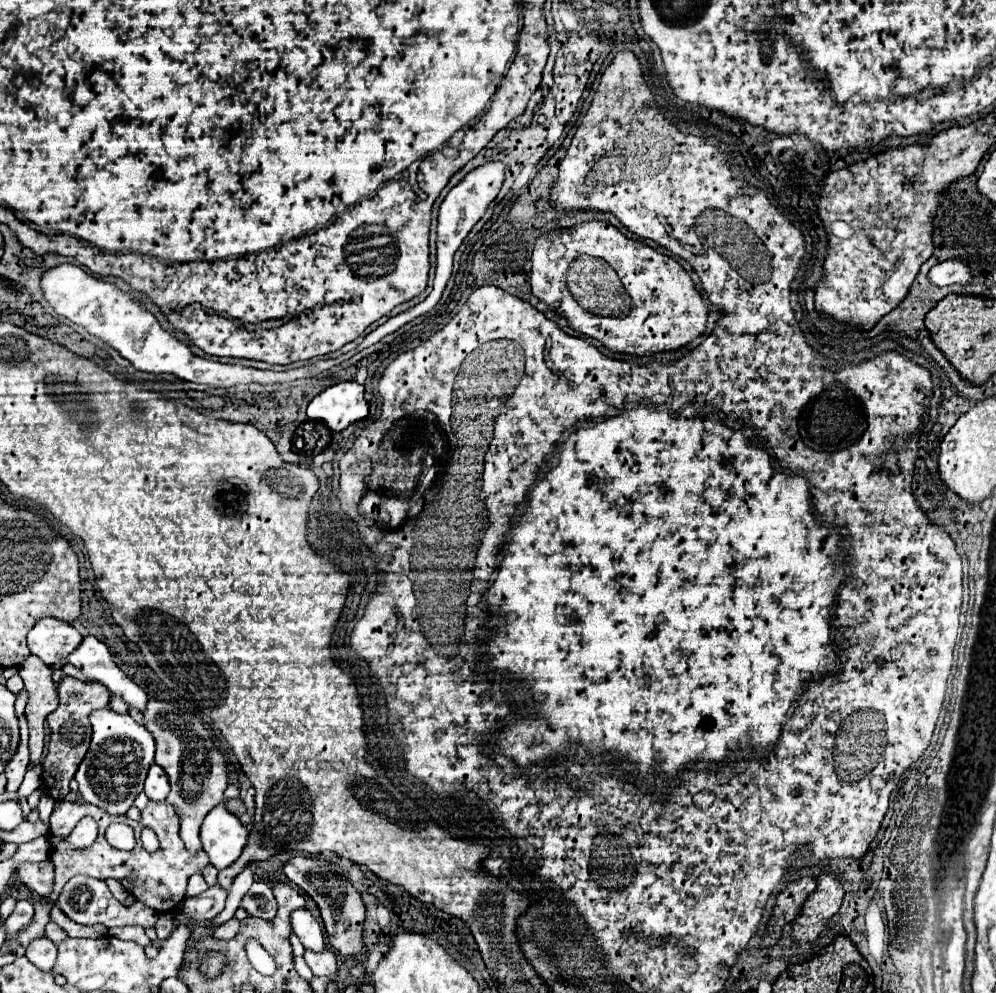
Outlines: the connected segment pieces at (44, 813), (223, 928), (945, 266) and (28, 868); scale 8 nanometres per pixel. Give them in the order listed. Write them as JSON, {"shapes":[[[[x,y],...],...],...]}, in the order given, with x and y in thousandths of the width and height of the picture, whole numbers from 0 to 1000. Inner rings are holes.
{"shapes":[[[[41,802],[41,806],[39,806],[39,822],[41,822],[41,828],[49,830],[51,814],[53,814],[53,806],[49,802]]],[[[232,924],[230,928],[222,931],[222,933],[214,939],[214,945],[218,945],[218,947],[232,947],[234,941],[238,941],[238,937],[240,937],[240,926]]],[[[951,262],[945,266],[939,266],[931,280],[939,288],[953,288],[953,286],[971,286],[975,284],[975,272],[965,262]]],[[[49,866],[45,868],[39,868],[39,870],[21,870],[17,874],[17,880],[19,880],[19,886],[23,890],[27,890],[31,896],[35,896],[37,900],[41,902],[49,902],[51,900],[51,894],[53,894],[53,880],[55,880],[55,874]]]]}

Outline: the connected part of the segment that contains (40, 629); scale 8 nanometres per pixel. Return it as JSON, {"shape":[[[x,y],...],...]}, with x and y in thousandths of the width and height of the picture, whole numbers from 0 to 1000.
{"shape":[[[43,622],[27,638],[31,659],[39,661],[45,669],[53,671],[65,667],[67,661],[83,647],[83,640],[71,628],[55,622]]]}

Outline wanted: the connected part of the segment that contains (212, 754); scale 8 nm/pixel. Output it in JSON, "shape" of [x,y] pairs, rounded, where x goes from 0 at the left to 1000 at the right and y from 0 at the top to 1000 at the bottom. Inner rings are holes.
{"shape":[[[150,703],[150,709],[144,717],[146,731],[154,739],[158,747],[156,767],[164,771],[164,775],[170,781],[172,798],[168,802],[168,808],[176,814],[180,828],[182,828],[182,846],[186,848],[186,854],[192,860],[198,860],[202,854],[200,834],[204,830],[204,824],[224,808],[224,798],[228,794],[228,775],[226,775],[226,763],[216,753],[214,745],[210,743],[210,737],[206,735],[204,727],[190,719],[182,717],[174,709]]]}

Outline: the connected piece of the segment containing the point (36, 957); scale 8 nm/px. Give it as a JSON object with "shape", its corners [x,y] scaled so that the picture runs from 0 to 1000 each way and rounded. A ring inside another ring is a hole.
{"shape":[[[37,945],[27,953],[27,961],[29,969],[33,969],[39,977],[43,979],[51,979],[51,975],[55,973],[57,967],[57,953],[49,947],[49,945]]]}

